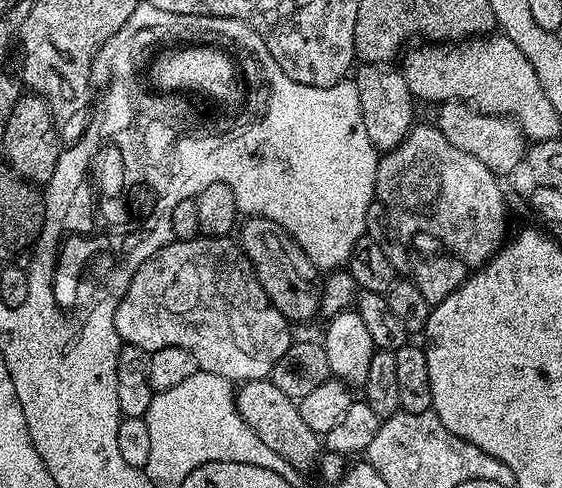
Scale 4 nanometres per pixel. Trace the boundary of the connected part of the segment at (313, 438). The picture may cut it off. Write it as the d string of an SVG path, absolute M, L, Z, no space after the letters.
M273 379L248 380L237 389L236 399L238 401L238 413L244 422L268 446L268 450L276 450L280 458L284 458L293 468L306 470L306 467L313 465L320 455L320 436L300 418L298 405L288 394L283 394L274 385Z

